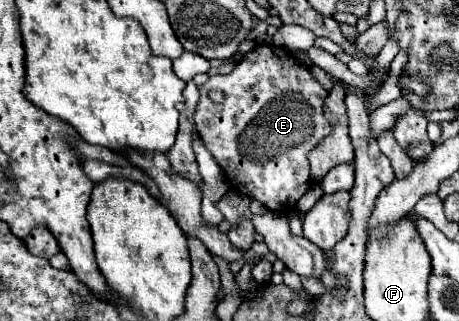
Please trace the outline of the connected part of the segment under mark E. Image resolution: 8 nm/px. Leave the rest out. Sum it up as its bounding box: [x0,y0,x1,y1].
[195,44,333,214]

